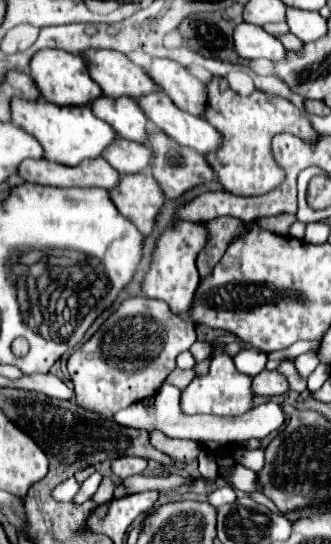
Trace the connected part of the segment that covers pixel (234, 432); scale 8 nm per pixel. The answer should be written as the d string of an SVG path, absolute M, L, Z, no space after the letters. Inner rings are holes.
M164 383L158 391L158 395L154 397L154 407L148 409L144 403L136 403L130 405L128 409L122 409L120 413L114 415L114 421L122 427L136 427L136 429L160 429L164 431L168 437L178 437L178 439L192 439L198 443L218 443L218 445L238 445L244 443L248 439L264 439L268 437L272 431L280 429L284 423L284 413L280 409L278 403L274 401L266 401L260 403L256 407L252 407L250 411L246 411L240 417L206 417L206 415L194 415L194 417L186 417L180 413L180 389Z

